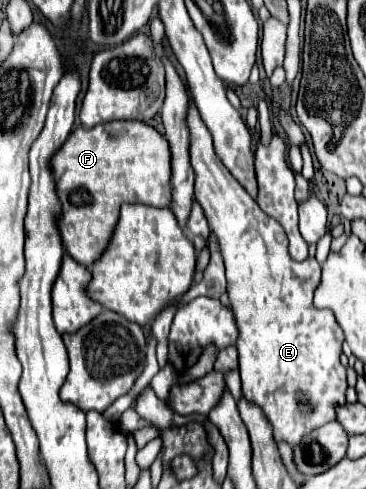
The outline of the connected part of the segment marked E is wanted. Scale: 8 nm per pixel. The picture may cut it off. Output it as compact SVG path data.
M189 105L187 117L191 129L191 165L195 171L195 197L205 211L209 227L219 239L221 255L227 269L227 293L239 323L239 371L243 383L243 397L249 403L255 403L265 413L267 421L273 427L273 439L277 443L285 441L297 445L303 435L323 427L329 421L335 421L335 409L345 405L347 377L345 367L339 361L343 331L337 325L329 309L317 309L313 305L313 293L321 281L321 265L317 259L293 261L287 253L287 235L283 227L265 215L243 185L221 165L215 157L211 133L199 117L195 105Z

